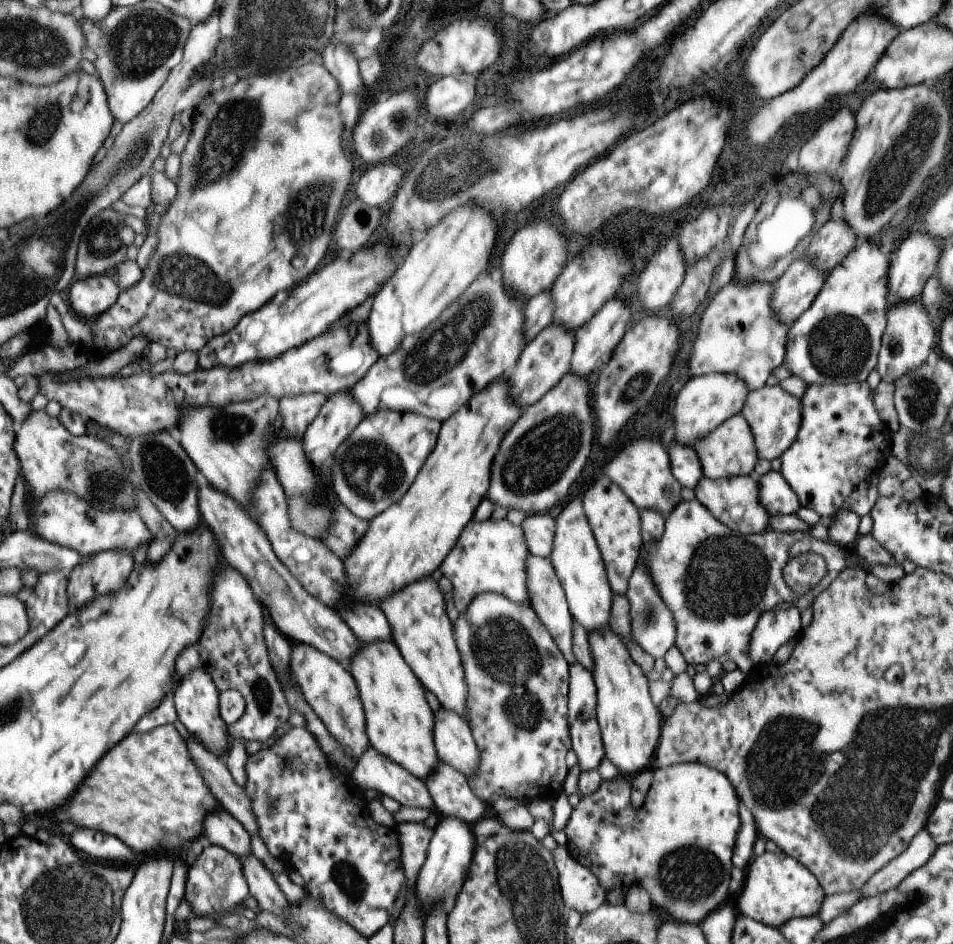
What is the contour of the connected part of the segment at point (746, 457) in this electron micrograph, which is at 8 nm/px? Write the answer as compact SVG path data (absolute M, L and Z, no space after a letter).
M739 412L727 418L702 439L693 443L691 448L699 459L702 475L715 480L718 478L752 475L753 465L757 460L754 438L744 416Z

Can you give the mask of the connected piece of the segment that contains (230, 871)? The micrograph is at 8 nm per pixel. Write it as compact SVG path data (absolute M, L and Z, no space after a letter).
M206 843L188 866L182 898L187 902L193 917L217 918L227 912L234 912L247 893L248 886L237 856L222 846Z

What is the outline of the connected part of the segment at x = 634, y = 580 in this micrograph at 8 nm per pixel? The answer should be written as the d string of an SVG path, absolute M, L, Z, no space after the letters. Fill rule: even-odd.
M637 562L629 575L625 598L628 600L630 618L630 639L651 658L661 658L665 651L674 646L675 625L670 610L663 604L657 589L653 586L648 570Z

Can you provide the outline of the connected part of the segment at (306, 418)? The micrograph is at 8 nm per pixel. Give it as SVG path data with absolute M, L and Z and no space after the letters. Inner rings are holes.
M319 393L281 397L278 402L278 412L282 420L280 432L288 437L301 439L325 399L324 394Z

